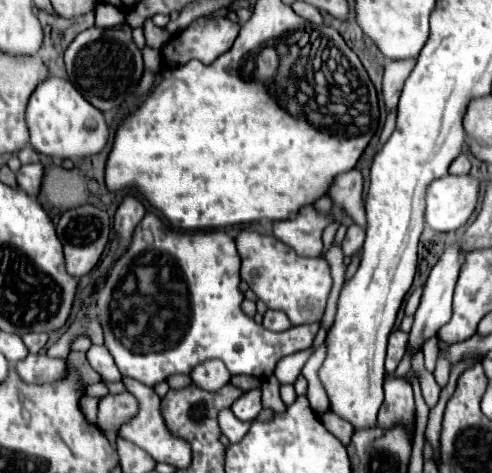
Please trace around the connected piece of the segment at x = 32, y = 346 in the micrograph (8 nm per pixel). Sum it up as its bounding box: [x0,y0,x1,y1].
[22,332,48,354]

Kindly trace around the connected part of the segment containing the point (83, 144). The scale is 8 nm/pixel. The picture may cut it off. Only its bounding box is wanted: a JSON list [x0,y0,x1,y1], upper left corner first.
[26,76,108,158]

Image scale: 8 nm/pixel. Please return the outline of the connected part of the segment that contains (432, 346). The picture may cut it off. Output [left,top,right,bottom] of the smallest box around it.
[422,336,438,372]

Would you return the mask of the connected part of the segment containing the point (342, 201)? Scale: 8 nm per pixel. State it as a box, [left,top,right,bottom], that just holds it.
[326,170,366,226]

